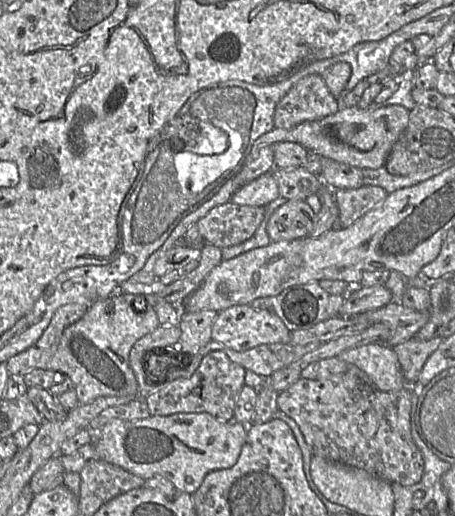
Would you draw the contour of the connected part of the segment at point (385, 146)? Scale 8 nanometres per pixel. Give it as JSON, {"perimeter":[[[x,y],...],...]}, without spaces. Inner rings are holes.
{"perimeter":[[[401,105],[381,107],[374,111],[360,109],[357,106],[341,107],[334,115],[303,122],[291,129],[274,127],[254,142],[248,158],[262,146],[272,146],[278,142],[294,142],[322,158],[329,158],[359,169],[379,169],[385,165],[392,147],[407,128],[409,114],[410,112]]]}

